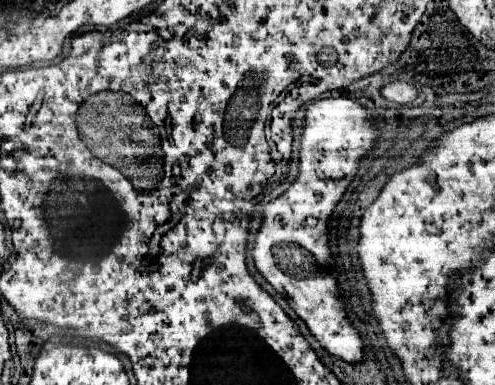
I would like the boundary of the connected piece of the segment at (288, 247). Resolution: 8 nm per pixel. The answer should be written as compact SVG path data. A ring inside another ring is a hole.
M340 96L310 102L302 120L298 176L282 196L264 206L252 250L254 266L266 282L286 298L320 346L346 362L362 360L362 340L346 318L338 300L336 276L326 266L330 258L326 226L334 206L352 182L360 158L366 156L374 140L372 114L354 100Z

